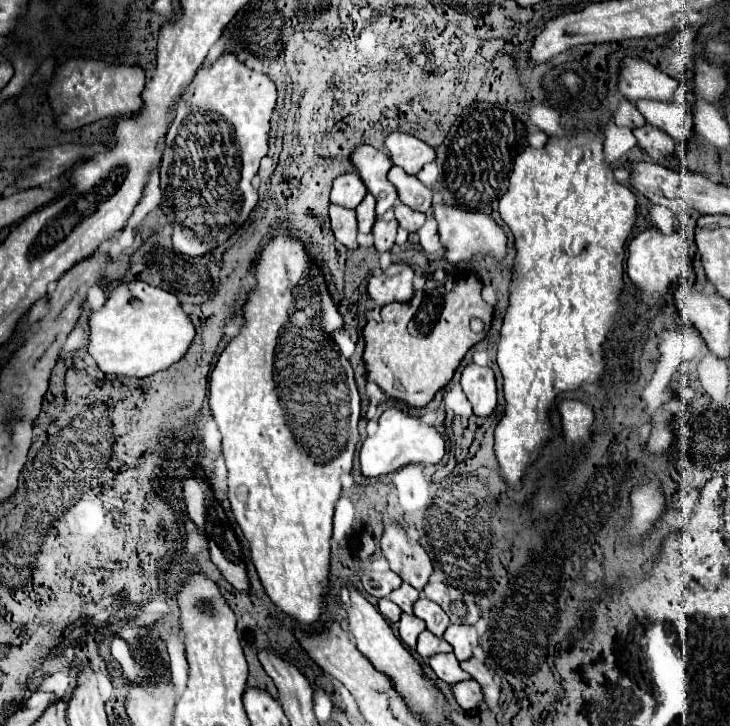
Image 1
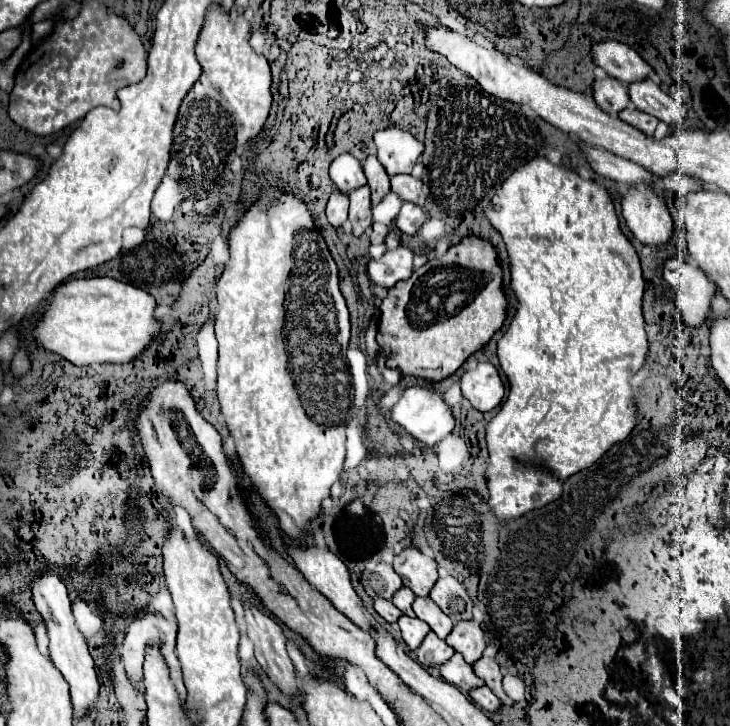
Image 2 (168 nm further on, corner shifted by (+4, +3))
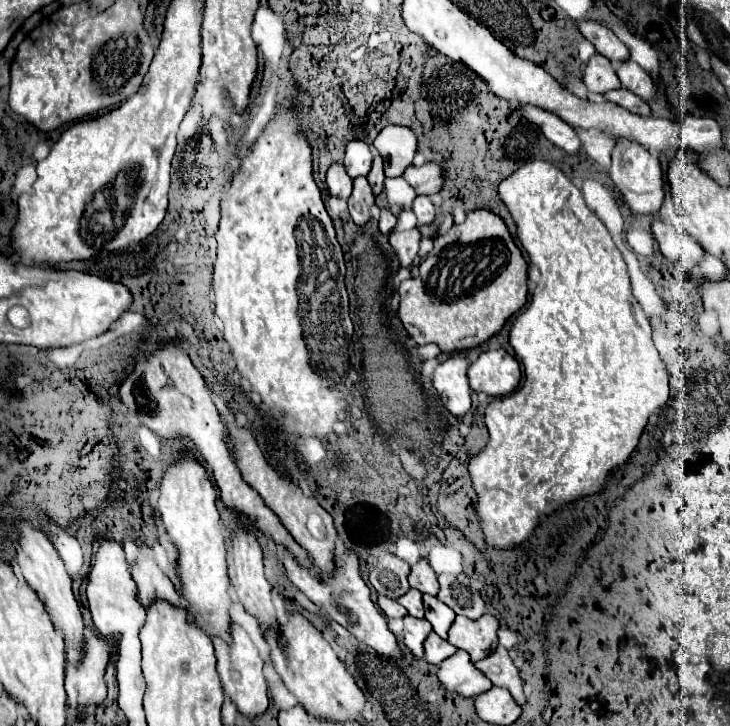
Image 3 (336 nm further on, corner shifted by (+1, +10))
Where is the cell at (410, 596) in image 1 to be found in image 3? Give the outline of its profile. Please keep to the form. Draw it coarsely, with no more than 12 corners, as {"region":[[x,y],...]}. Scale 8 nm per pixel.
{"region":[[410,589],[398,599],[406,611],[422,619],[424,605],[422,593]]}

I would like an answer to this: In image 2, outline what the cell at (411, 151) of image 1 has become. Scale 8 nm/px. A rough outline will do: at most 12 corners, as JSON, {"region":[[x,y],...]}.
{"region":[[401,128],[373,140],[389,176],[411,174],[423,142]]}

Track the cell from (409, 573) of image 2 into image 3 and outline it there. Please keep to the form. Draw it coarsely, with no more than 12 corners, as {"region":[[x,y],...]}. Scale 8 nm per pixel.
{"region":[[426,561],[412,565],[408,581],[420,593],[438,595],[436,573]]}

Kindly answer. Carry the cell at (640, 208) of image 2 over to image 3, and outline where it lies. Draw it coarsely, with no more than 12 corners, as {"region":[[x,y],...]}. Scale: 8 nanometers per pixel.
{"region":[[616,141],[610,179],[634,213],[658,213],[662,169],[638,141]]}

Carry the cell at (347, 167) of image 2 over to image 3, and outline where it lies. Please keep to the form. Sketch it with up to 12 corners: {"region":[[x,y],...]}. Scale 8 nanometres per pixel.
{"region":[[364,141],[346,145],[344,167],[356,179],[372,167],[370,147]]}

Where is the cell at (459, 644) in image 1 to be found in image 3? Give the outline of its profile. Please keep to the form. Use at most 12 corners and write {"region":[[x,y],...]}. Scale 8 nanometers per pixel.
{"region":[[456,615],[448,641],[476,661],[498,645],[498,619]]}

